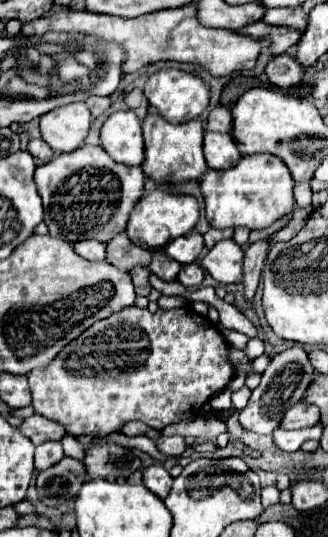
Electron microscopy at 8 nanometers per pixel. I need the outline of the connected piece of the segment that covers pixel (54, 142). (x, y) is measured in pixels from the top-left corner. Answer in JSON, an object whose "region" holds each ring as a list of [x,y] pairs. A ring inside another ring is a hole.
{"region":[[[74,102],[60,106],[44,116],[40,116],[42,138],[58,154],[72,152],[84,144],[92,124],[92,114],[84,102]]]}

